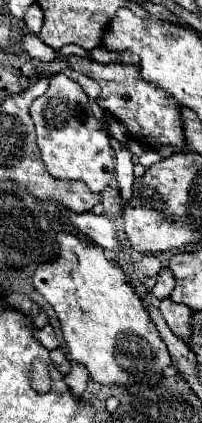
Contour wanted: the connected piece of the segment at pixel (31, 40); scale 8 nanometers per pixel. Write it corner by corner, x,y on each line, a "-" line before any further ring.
25,33
25,35
21,37
19,45
21,45
21,49
23,49
29,57
33,57
33,59
37,59
37,61
53,61
53,59
57,57
55,51
53,51
49,45
45,45
37,35
31,35
31,33

